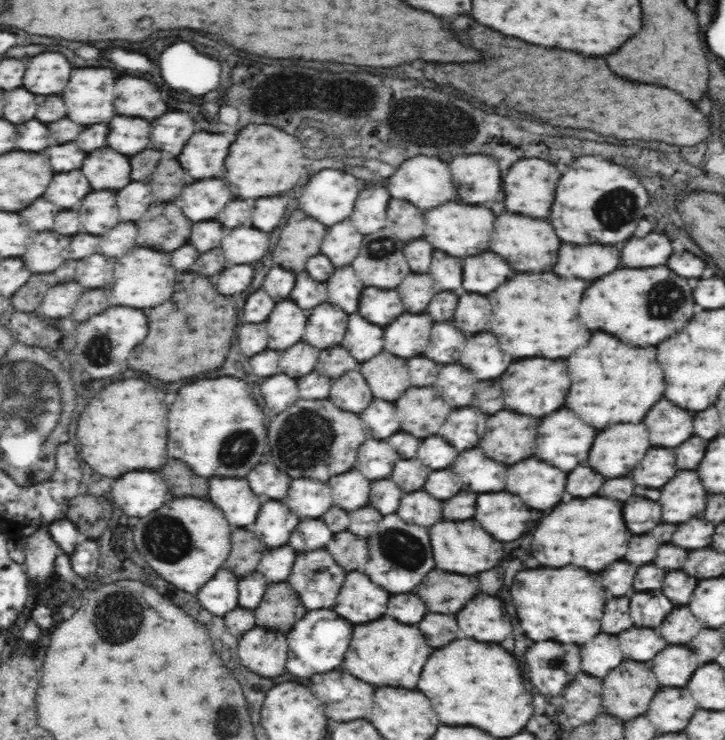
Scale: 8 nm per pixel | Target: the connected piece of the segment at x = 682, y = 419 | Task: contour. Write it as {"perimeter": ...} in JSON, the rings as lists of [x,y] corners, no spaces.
{"perimeter":[[[662,398],[652,412],[644,418],[644,424],[650,432],[650,442],[652,446],[664,446],[664,448],[676,448],[684,440],[692,438],[692,420],[694,412],[682,410],[674,406],[670,400]]]}

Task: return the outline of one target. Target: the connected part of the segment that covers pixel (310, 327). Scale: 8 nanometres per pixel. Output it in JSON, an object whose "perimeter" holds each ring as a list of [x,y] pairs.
{"perimeter":[[[330,304],[316,306],[308,316],[304,340],[316,348],[332,348],[342,342],[346,334],[346,314],[334,310]]]}

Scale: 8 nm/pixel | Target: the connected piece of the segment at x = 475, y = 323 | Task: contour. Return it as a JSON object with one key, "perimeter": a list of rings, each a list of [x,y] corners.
{"perimeter":[[[464,292],[454,314],[454,324],[464,332],[482,332],[488,330],[486,324],[490,322],[490,316],[492,306],[486,296]]]}

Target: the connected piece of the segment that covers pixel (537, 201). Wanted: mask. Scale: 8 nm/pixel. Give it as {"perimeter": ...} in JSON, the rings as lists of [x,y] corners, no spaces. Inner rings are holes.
{"perimeter":[[[528,158],[528,160],[516,162],[504,178],[506,208],[510,212],[518,212],[518,214],[532,216],[532,218],[548,218],[558,180],[566,170],[568,166],[564,164],[548,164],[546,160],[540,160],[540,158]]]}

